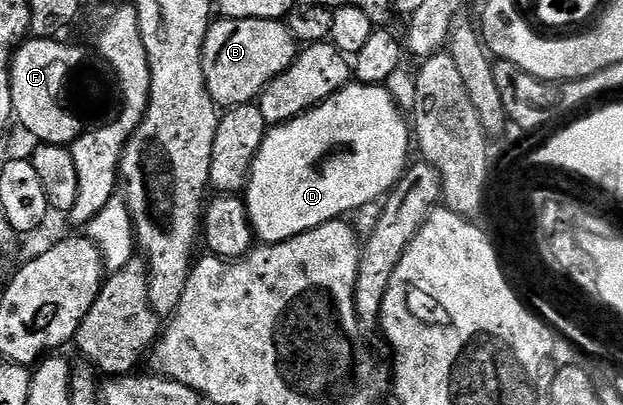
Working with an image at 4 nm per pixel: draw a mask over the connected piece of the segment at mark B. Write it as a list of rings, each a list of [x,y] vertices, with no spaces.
[[[269,19],[212,20],[203,44],[205,83],[216,106],[254,102],[263,88],[286,71],[297,56],[297,42],[283,21]]]

